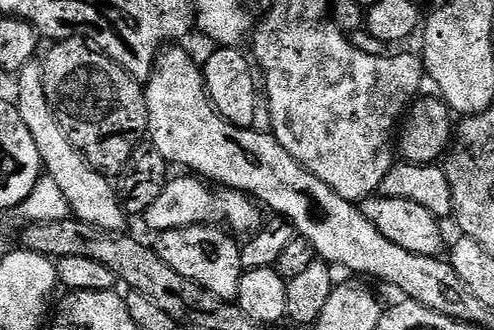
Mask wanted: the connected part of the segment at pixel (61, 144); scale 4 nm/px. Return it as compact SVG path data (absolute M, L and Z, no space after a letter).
M35 61L24 65L24 69L17 72L16 79L18 79L16 106L20 117L24 117L24 125L28 125L28 133L32 133L32 141L36 141L36 149L40 149L45 174L52 181L56 181L56 185L63 190L64 199L70 206L71 216L88 225L96 225L100 229L125 232L128 216L126 210L122 208L122 200L118 198L115 184L102 172L96 170L83 157L78 146L67 137L66 131L58 120L58 114L54 111L54 106L48 101L42 63Z

